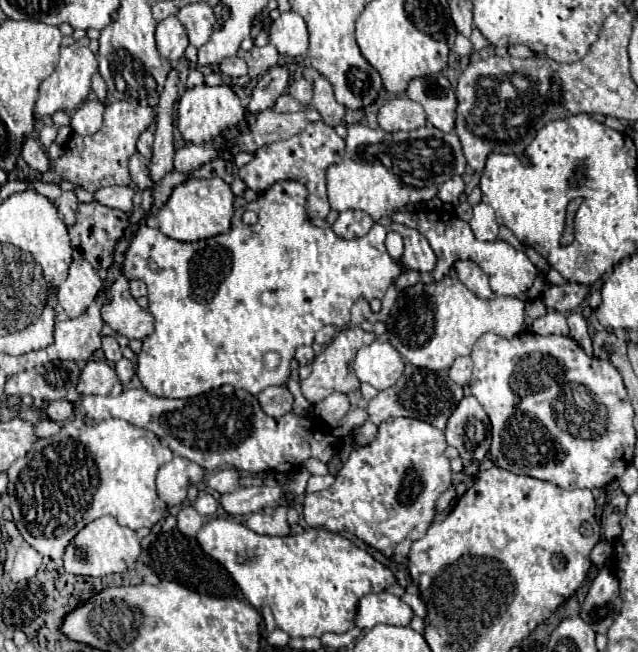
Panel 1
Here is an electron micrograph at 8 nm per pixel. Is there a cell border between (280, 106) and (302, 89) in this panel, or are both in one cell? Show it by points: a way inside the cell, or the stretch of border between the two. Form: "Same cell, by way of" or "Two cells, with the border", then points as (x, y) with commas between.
Two cells, with the border (286, 93), (289, 93), (294, 99), (297, 99), (297, 102), (300, 102), (302, 105), (306, 107)

